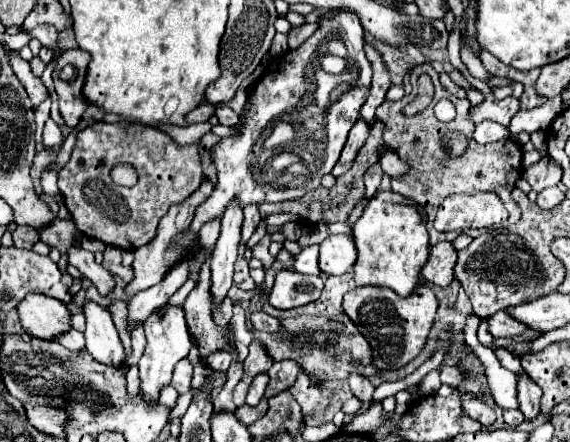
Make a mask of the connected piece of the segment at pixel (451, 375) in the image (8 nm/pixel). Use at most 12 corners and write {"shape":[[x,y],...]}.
{"shape":[[441,367],[441,383],[457,387],[463,379],[455,367]]}

